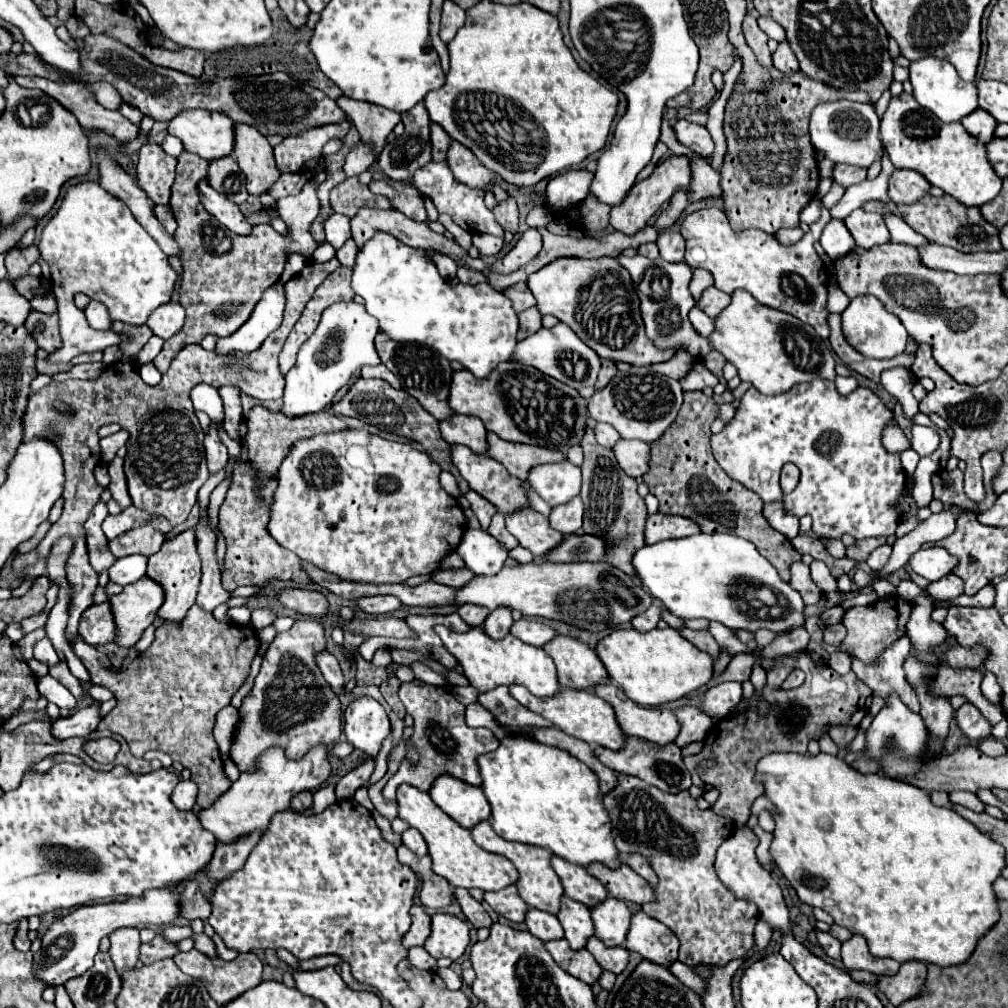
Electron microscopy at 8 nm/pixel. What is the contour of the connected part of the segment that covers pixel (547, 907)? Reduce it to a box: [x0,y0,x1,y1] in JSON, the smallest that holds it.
[472,821,564,915]

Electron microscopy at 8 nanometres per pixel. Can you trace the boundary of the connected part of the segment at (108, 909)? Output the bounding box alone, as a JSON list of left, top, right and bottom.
[34,889,180,985]

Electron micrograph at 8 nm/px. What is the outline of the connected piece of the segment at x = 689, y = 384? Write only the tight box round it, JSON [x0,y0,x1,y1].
[680,361,718,391]

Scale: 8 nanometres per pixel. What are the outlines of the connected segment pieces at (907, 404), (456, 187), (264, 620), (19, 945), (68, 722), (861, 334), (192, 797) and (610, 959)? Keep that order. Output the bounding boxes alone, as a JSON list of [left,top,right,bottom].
[[882,365,918,421],[412,161,504,237],[252,609,276,631],[16,919,30,951],[52,703,100,739],[842,295,908,359],[172,781,198,811],[586,937,628,973]]

